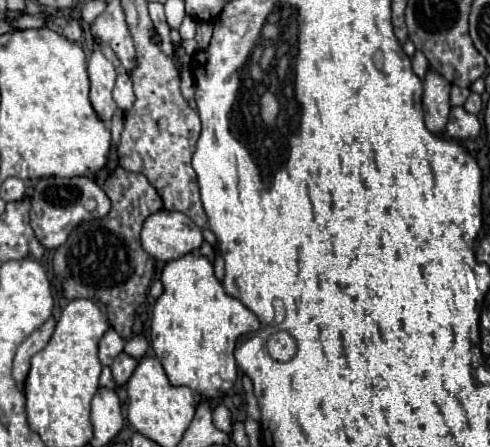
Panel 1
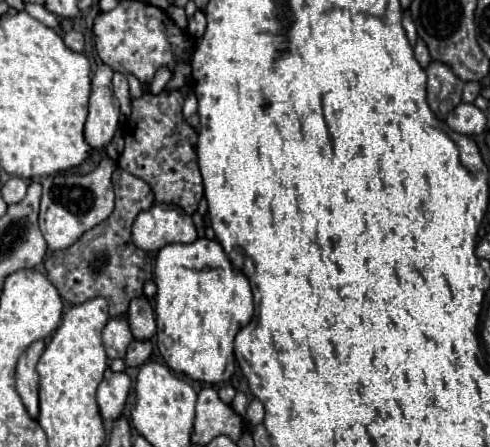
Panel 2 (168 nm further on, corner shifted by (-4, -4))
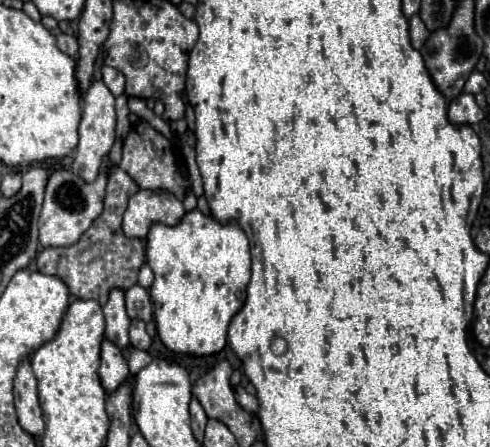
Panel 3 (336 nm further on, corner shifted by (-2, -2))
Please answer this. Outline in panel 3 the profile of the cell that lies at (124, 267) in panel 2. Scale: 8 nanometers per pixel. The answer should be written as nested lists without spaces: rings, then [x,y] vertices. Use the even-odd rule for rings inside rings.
[[[113,166],[109,174],[103,214],[97,220],[93,220],[91,228],[79,238],[77,244],[69,248],[45,248],[37,256],[37,270],[43,274],[61,278],[69,288],[69,294],[81,300],[95,298],[99,300],[101,306],[105,306],[113,288],[119,288],[125,292],[133,284],[137,284],[139,268],[145,264],[145,246],[143,246],[143,240],[127,238],[121,232],[121,220],[129,204],[129,196],[137,194],[139,190],[141,188],[137,186],[137,182],[125,170],[121,170],[119,166]]]

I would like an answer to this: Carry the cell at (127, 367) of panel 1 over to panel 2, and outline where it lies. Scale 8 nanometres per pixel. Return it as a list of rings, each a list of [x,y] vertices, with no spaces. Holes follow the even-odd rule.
[[[133,340],[127,348],[127,354],[125,354],[125,364],[127,366],[141,366],[153,352],[153,346],[151,346],[151,340]]]

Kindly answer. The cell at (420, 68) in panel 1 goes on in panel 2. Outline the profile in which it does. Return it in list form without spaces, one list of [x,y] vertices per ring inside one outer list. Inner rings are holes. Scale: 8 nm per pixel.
[[[417,40],[417,44],[415,44],[415,58],[417,58],[417,62],[419,62],[423,68],[427,68],[427,64],[431,62],[429,50],[427,50],[427,46],[425,46],[423,40]]]

